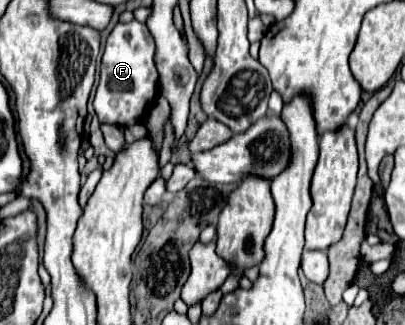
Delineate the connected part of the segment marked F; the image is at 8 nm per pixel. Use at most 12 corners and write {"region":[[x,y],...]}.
{"region":[[145,23],[107,37],[95,113],[143,121],[157,97],[155,41]]}

